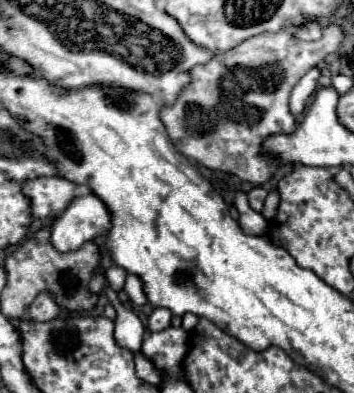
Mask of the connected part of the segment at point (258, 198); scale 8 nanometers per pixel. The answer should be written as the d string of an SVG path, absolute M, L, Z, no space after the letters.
M253 187L253 189L249 191L249 203L251 203L251 207L253 207L255 211L261 211L265 197L267 197L267 191L265 191L263 187Z

